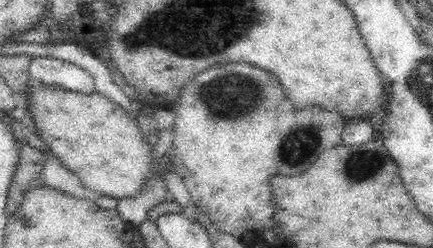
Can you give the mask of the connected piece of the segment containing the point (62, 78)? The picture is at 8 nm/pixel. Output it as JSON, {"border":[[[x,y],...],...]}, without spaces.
{"border":[[[32,58],[29,76],[34,83],[47,87],[60,87],[69,92],[91,94],[95,92],[94,77],[85,69],[57,58]]]}

